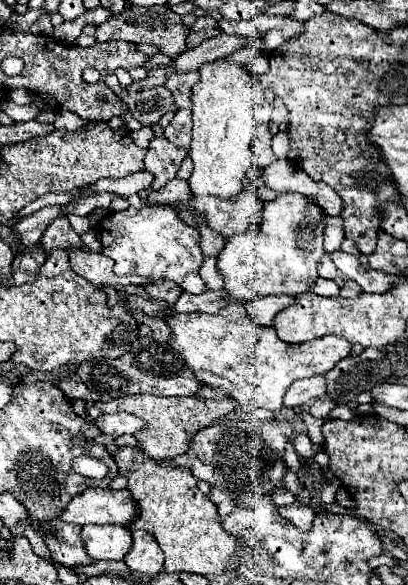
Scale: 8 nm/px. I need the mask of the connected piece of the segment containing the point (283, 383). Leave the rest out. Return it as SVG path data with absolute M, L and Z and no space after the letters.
M100 287L110 301L110 307L120 303L126 311L138 311L152 319L162 317L172 329L170 343L176 345L176 351L184 355L188 367L200 377L200 381L210 387L222 387L228 397L232 397L242 411L250 409L282 409L282 395L286 389L302 377L312 377L328 373L340 359L348 357L352 345L334 335L326 335L306 343L284 343L278 339L274 327L262 327L250 321L242 303L230 303L214 315L206 313L172 313L172 307L166 301L142 299L138 295L126 295L114 287Z

